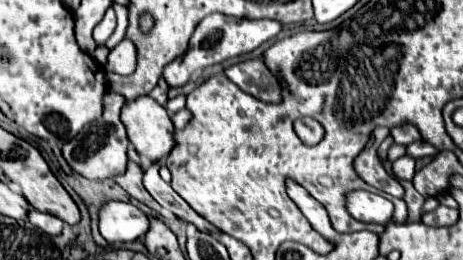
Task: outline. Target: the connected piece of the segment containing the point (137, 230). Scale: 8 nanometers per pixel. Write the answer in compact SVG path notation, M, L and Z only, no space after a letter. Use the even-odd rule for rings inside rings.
M106 202L98 212L98 230L110 244L126 244L142 238L148 218L130 202Z

